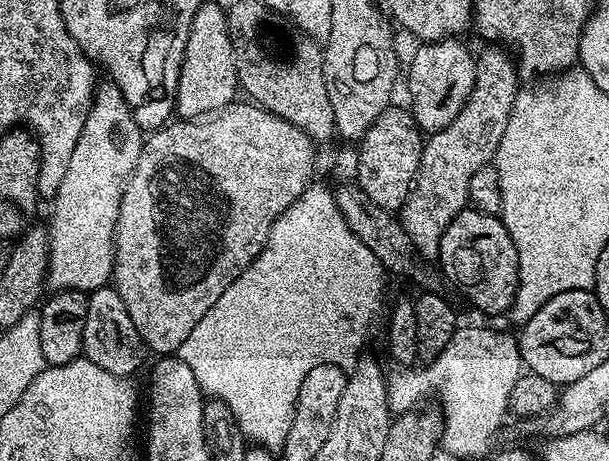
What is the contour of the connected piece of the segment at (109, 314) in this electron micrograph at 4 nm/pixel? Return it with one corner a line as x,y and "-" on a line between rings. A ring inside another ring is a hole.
108,284
90,291
87,294
87,303
89,313
85,315
82,357
97,364
97,368
105,368
105,372
113,376
135,376
143,366
143,357
148,357
149,351
141,340
141,332
137,332
137,324
133,324
133,319
125,308
125,300
121,300
114,285

